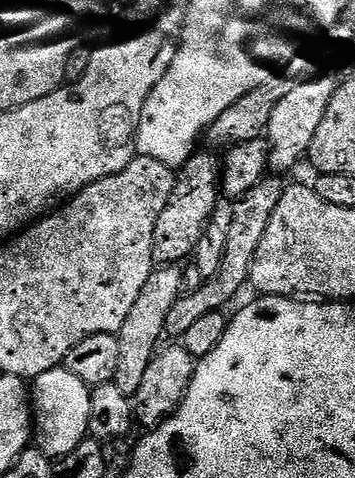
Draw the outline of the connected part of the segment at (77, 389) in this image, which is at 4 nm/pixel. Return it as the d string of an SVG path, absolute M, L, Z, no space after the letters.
M65 365L44 372L32 382L32 438L36 448L44 452L44 456L57 460L68 456L81 442L86 441L88 428L88 412L90 411L91 387L80 380L80 376L72 376Z

